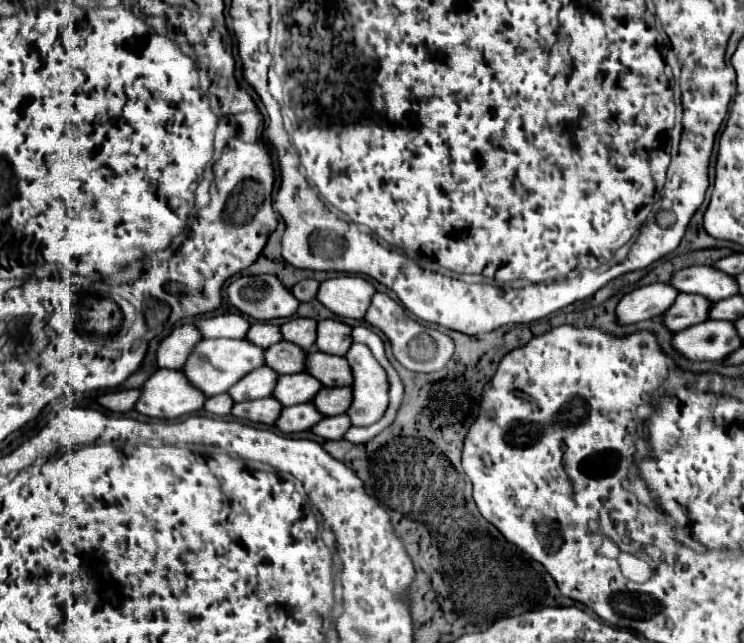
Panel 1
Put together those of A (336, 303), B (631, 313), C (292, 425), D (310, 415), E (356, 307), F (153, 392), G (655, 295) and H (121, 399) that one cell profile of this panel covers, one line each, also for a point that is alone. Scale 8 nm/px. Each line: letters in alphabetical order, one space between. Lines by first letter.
A E
B G
C D
F
H

